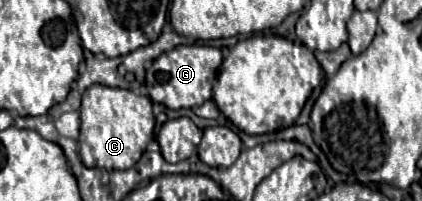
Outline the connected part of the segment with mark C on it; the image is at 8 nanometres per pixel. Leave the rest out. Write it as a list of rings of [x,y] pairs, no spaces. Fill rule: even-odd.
[[[91,85],[83,93],[81,103],[81,137],[79,155],[83,165],[97,169],[129,169],[143,155],[147,143],[153,139],[155,117],[151,113],[151,99],[135,95],[127,89],[105,85]]]

